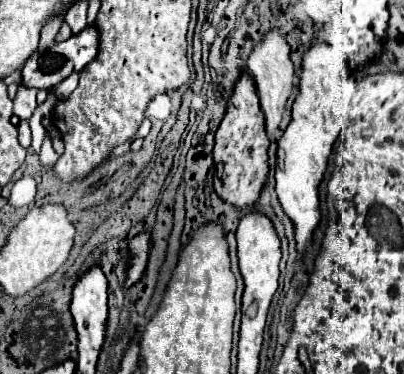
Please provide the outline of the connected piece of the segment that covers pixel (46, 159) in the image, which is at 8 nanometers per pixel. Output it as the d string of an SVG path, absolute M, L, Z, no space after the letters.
M46 137L44 145L42 145L42 151L40 151L40 163L44 167L54 167L54 163L58 161L58 153L54 151L52 143L50 143L50 137Z

